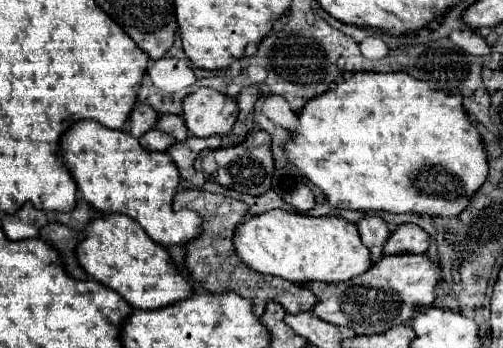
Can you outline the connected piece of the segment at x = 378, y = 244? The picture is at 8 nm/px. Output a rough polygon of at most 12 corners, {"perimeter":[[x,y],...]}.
{"perimeter":[[377,215],[357,223],[373,263],[383,257],[389,225]]}

